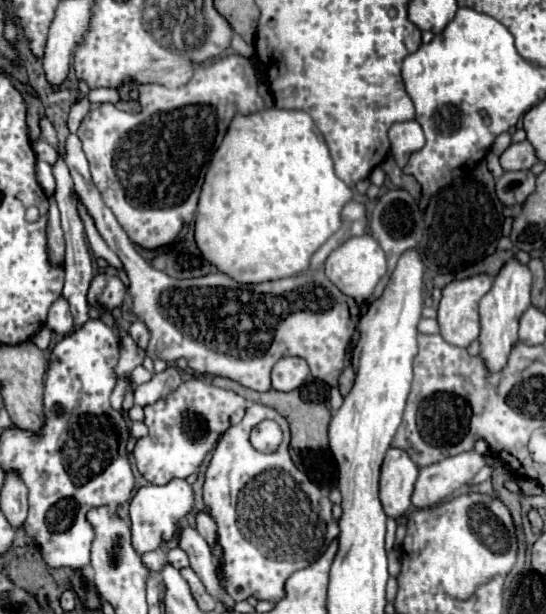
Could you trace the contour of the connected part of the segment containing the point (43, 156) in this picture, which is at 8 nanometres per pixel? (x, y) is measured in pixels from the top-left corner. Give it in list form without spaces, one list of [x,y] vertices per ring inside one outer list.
[[[42,138],[34,140],[34,142],[32,142],[32,148],[34,148],[34,152],[36,152],[36,158],[40,158],[40,160],[44,160],[44,162],[48,162],[48,164],[54,164],[54,160],[56,160],[56,150],[54,150],[46,140],[42,140]]]

